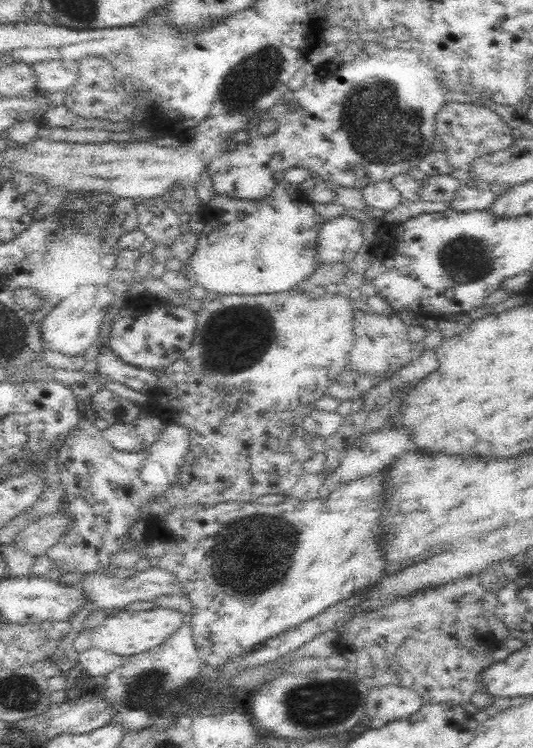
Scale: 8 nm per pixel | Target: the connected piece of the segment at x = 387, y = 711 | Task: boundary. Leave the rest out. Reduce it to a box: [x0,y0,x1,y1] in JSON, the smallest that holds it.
[378,684,423,722]

